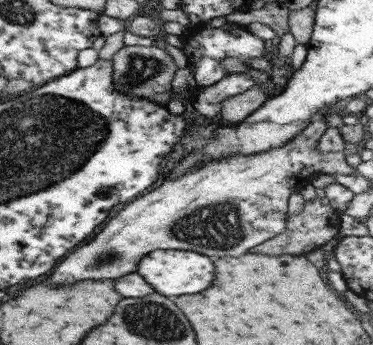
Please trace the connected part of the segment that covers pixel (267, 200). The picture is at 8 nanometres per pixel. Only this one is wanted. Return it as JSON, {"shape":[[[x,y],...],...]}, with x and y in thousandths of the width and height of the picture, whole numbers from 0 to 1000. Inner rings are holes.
{"shape":[[[853,336],[759,426],[668,449],[603,452],[592,464],[566,464],[485,516],[434,525],[410,554],[391,557],[389,565],[319,609],[241,701],[185,736],[155,765],[153,783],[134,797],[134,809],[118,817],[121,826],[139,826],[139,832],[153,820],[190,826],[228,809],[314,814],[343,794],[365,791],[367,780],[375,780],[378,751],[421,725],[528,728],[571,745],[646,745],[668,733],[678,716],[764,675],[777,623],[775,559],[802,559],[807,542],[828,530],[828,519],[855,504],[946,507],[954,501],[952,487],[925,470],[925,452],[917,443],[850,438],[861,397],[882,371],[877,351]]]}

